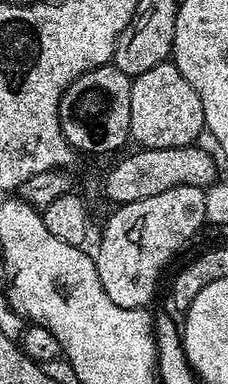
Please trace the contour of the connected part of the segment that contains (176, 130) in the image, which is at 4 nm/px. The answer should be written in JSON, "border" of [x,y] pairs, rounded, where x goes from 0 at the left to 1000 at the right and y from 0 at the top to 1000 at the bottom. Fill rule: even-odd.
{"border":[[[724,161],[640,182],[640,193],[592,201],[570,234],[570,339],[575,362],[601,365],[614,385],[741,385],[746,380],[842,380],[899,341],[886,266],[868,266],[868,245],[816,203],[772,177],[768,167]]]}

